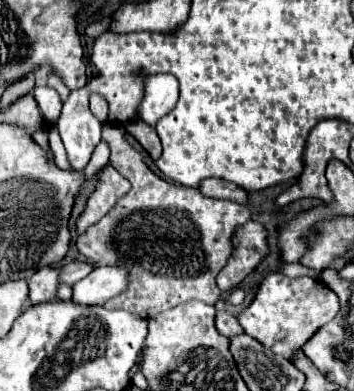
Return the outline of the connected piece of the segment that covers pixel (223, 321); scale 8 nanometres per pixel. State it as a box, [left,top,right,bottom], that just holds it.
[215,311,243,337]

